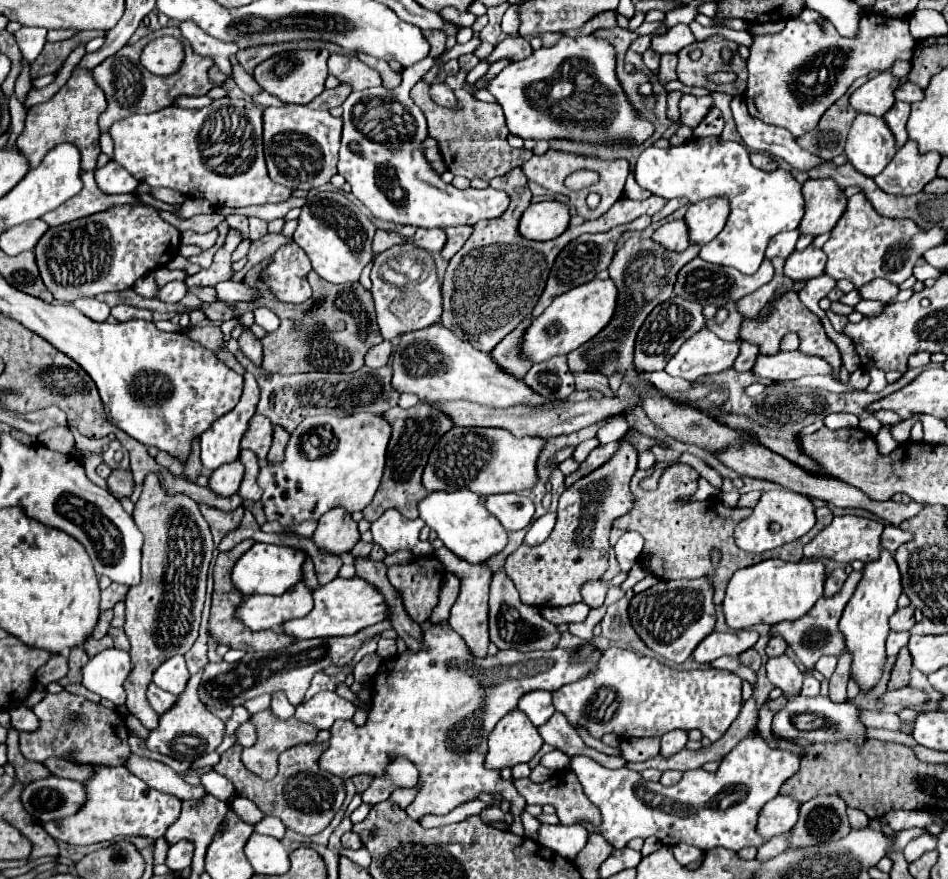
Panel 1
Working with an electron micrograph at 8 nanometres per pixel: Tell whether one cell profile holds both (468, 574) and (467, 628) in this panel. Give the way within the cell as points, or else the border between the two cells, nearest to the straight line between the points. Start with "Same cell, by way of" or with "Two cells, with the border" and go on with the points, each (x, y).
Same cell, by way of (476, 600)

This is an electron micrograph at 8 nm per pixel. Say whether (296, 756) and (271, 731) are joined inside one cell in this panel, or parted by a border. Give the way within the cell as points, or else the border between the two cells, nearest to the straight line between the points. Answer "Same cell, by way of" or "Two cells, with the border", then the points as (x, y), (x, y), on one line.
Two cells, with the border (260, 776), (264, 780), (271, 780), (278, 771), (278, 756), (285, 749), (290, 749), (295, 745), (308, 744)

